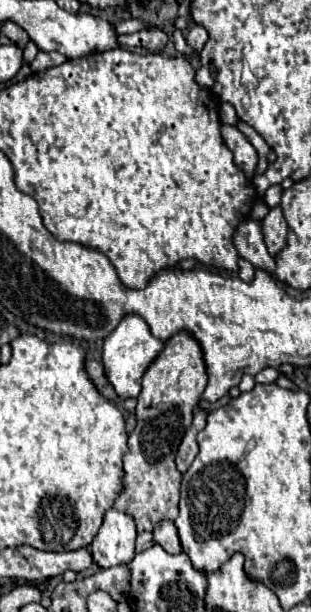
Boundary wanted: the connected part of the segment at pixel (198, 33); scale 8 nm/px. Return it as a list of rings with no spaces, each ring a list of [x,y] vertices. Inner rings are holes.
[[[192,26],[190,32],[188,32],[188,36],[186,36],[188,46],[192,46],[196,52],[200,52],[204,48],[206,40],[208,40],[208,32],[206,32],[204,26]]]

